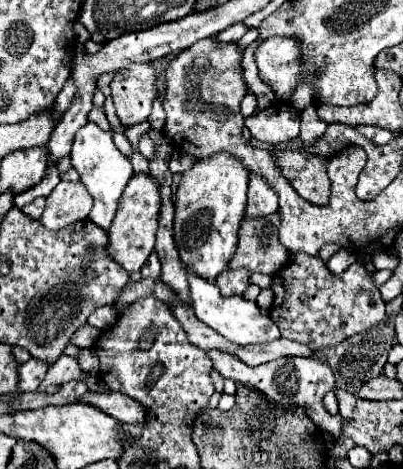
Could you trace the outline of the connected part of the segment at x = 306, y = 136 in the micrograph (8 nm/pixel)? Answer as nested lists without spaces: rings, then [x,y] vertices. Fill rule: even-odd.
[[[309,105],[303,109],[300,113],[301,130],[299,139],[297,141],[289,141],[289,143],[283,143],[283,145],[277,145],[281,149],[299,149],[301,145],[307,145],[307,143],[313,143],[315,139],[319,139],[325,129],[327,129],[327,123],[319,119],[317,115],[317,108],[315,105]]]

